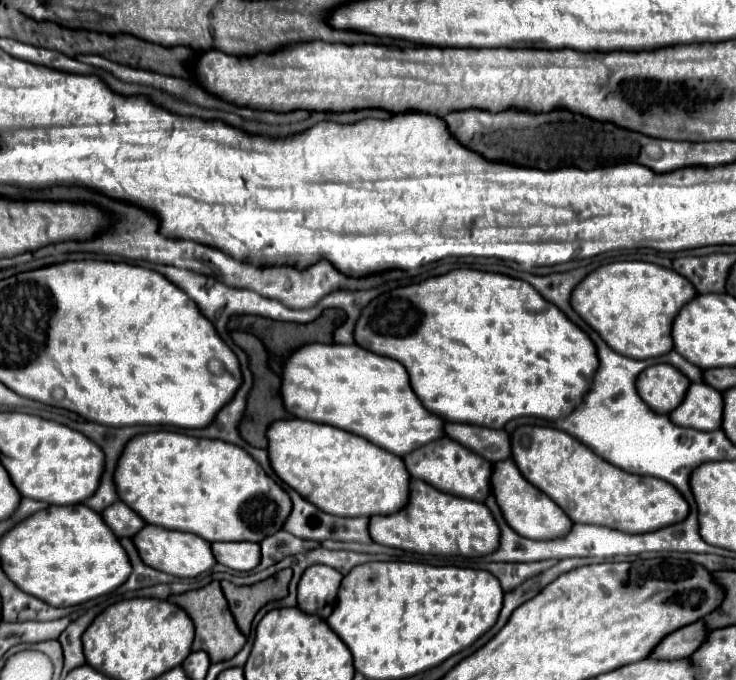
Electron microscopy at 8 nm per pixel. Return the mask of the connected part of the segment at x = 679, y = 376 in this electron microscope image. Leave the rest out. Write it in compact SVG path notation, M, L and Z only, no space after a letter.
M658 363L658 365L644 369L638 375L636 387L638 387L642 401L652 411L668 415L682 403L690 387L690 379L676 367L668 363Z

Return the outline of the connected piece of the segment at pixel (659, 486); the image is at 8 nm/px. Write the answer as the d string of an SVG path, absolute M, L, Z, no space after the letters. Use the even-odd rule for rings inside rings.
M522 425L512 433L512 443L522 475L550 495L574 523L602 525L622 533L650 533L680 523L690 513L682 493L664 479L626 473L560 429Z

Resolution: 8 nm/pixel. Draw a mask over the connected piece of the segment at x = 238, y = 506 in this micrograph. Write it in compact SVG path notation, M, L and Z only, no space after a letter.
M156 431L130 439L118 461L114 481L118 485L120 499L130 509L138 511L146 523L188 531L206 541L242 539L260 543L266 537L278 533L292 511L288 493L272 477L268 477L258 461L246 455L242 447L234 447L232 443L222 443L216 439L188 437L172 431Z

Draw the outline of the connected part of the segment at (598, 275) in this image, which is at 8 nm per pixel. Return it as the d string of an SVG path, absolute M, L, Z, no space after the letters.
M618 261L618 263L610 263L604 265L596 271L592 271L574 291L572 291L572 307L580 313L580 317L594 329L600 333L600 337L614 349L620 351L626 357L632 359L650 359L650 357L660 357L666 355L674 349L674 341L672 341L672 323L678 315L678 311L690 303L694 297L698 295L698 291L694 289L694 285L678 275L672 269L654 265L654 263L644 263L644 261Z

